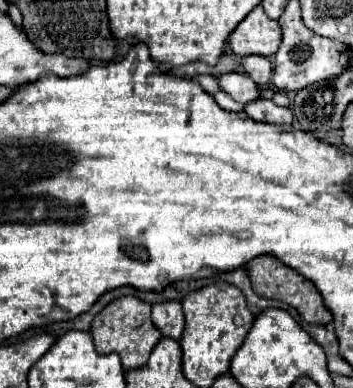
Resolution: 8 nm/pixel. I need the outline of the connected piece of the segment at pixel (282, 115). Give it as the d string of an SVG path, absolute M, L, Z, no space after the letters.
M259 98L257 102L245 106L245 112L247 112L249 118L253 118L257 122L285 124L285 126L289 126L293 122L291 108L281 108L273 100L265 100L265 98Z

